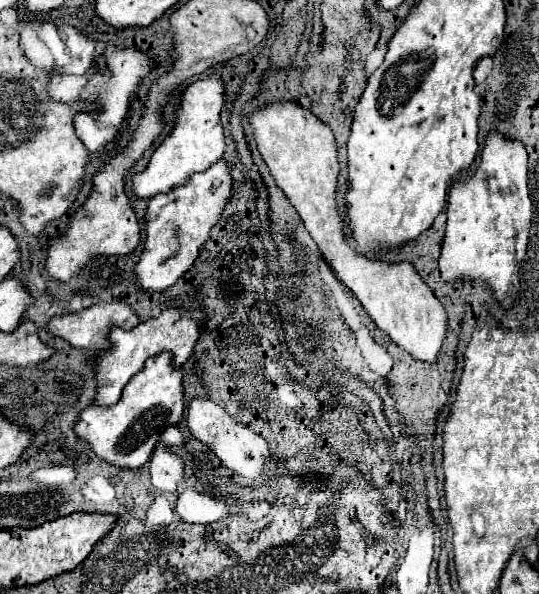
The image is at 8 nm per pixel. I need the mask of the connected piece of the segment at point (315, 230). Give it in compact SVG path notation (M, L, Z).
M272 103L266 109L254 113L250 117L252 127L254 127L254 137L258 143L258 151L266 165L270 167L270 173L274 175L278 187L286 193L290 203L296 207L300 213L304 227L312 235L314 243L318 245L322 257L330 265L336 277L356 295L356 299L362 303L366 313L372 317L372 321L390 335L390 339L406 349L414 359L426 361L426 363L436 363L440 347L446 337L446 311L438 299L434 299L432 289L420 279L418 271L412 267L412 263L402 261L402 263L388 263L382 259L370 259L362 253L358 253L350 243L346 241L346 233L342 231L342 217L338 213L338 203L336 203L336 181L340 173L338 157L336 157L336 141L328 125L324 125L312 111L296 105L296 103Z

